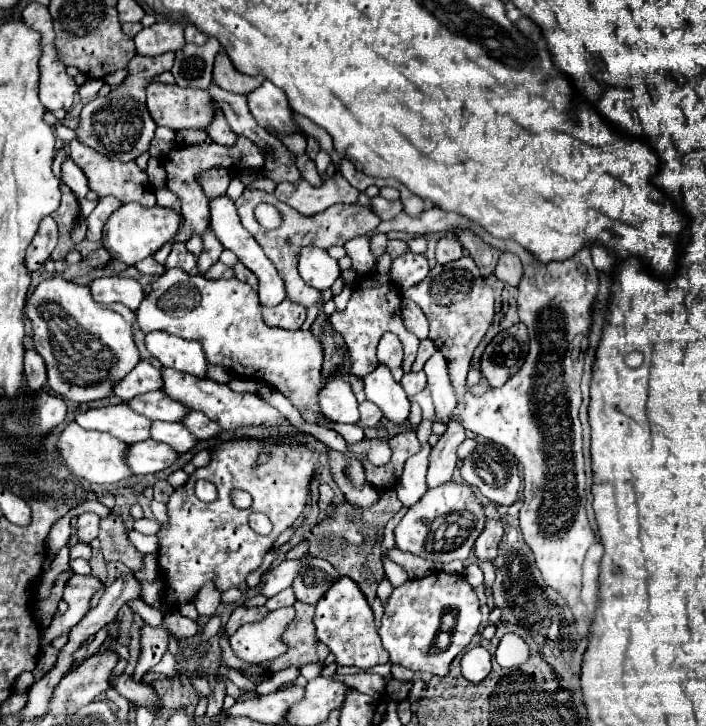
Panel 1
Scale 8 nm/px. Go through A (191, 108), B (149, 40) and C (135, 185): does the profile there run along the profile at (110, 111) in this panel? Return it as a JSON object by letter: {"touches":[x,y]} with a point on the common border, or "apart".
{"A":{"touches":[146,105]},"B":{"touches":[154,56]},"C":{"touches":[102,154]}}

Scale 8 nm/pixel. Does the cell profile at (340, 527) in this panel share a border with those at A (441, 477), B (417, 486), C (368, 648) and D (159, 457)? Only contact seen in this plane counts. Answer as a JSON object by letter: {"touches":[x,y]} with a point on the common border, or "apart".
{"A":"apart","B":{"touches":[398,497]},"C":{"touches":[359,587]},"D":"apart"}

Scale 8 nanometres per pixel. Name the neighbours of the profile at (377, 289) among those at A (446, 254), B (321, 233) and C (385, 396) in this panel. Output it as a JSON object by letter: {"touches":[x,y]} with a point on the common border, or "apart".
{"A":"apart","B":{"touches":[330,323]},"C":{"touches":[371,370]}}

